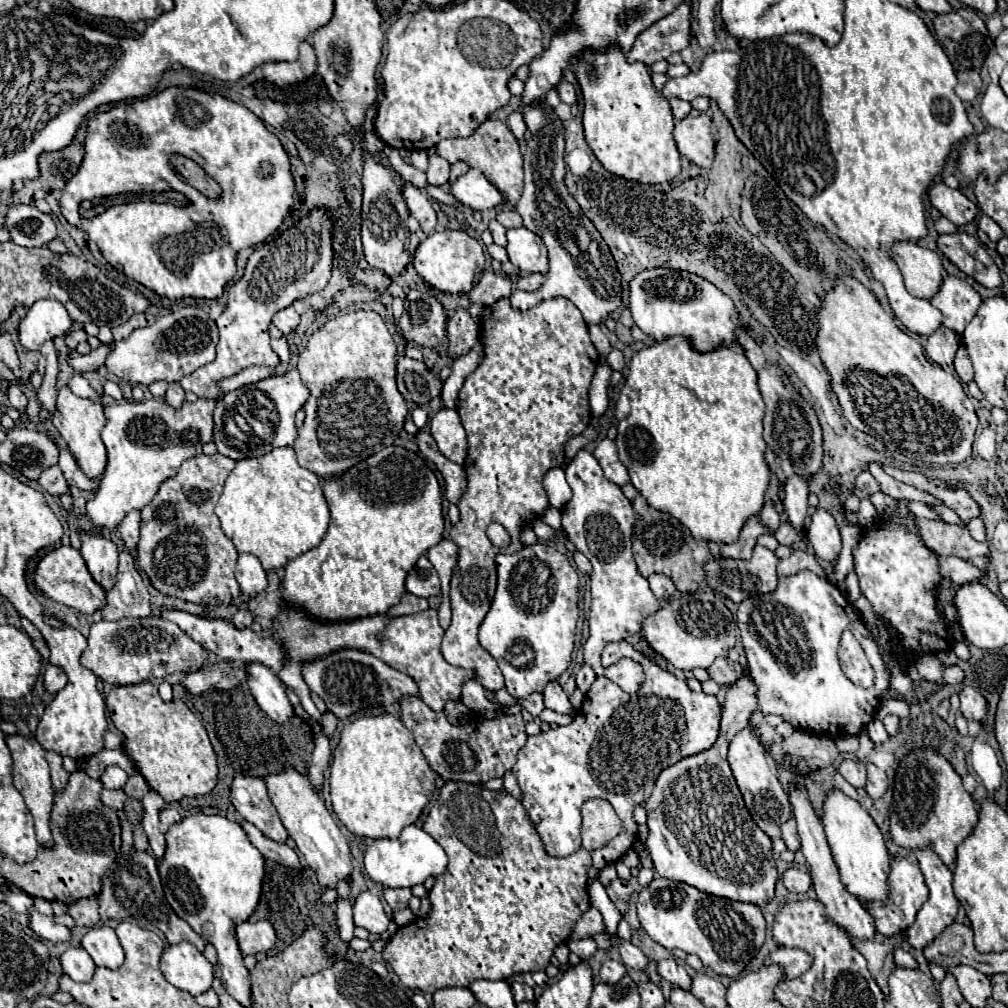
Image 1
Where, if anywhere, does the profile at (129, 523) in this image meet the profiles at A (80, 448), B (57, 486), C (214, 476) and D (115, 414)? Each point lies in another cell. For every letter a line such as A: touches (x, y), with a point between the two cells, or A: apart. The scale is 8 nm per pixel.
A: apart
B: apart
C: touches (139, 531)
D: touches (125, 516)

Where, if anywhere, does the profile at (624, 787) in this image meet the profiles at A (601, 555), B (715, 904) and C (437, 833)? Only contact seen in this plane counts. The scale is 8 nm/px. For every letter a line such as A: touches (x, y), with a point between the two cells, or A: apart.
A: touches (603, 649)
B: apart
C: touches (541, 838)

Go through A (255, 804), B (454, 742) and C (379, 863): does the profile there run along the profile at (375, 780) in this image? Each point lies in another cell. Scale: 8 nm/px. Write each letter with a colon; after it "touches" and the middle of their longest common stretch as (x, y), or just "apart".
A: apart
B: touches (418, 746)
C: touches (399, 834)

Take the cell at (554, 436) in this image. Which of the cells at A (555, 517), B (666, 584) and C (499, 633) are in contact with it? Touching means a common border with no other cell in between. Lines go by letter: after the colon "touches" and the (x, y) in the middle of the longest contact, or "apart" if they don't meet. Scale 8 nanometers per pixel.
A: touches (544, 513)
B: apart
C: touches (489, 609)

